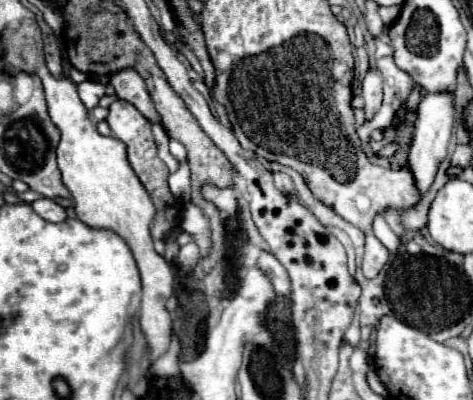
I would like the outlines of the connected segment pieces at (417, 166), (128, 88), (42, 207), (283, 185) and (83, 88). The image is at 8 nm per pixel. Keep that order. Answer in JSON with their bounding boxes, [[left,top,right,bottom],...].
[[408,93,456,197],[110,67,162,125],[32,197,66,223],[274,173,294,193],[78,79,106,109]]

